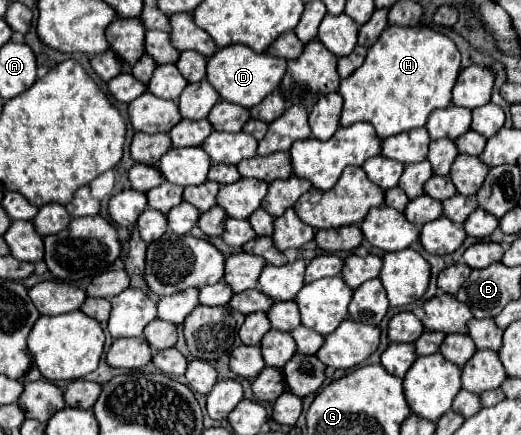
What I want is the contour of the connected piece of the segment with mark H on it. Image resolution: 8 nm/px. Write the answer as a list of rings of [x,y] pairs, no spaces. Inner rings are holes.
[[[425,25],[419,27],[387,27],[377,43],[367,51],[367,57],[359,69],[353,71],[347,79],[341,79],[339,95],[343,97],[343,113],[341,125],[353,125],[359,121],[367,121],[375,127],[379,139],[387,139],[391,135],[423,127],[431,111],[451,105],[451,89],[455,85],[457,73],[461,67],[461,55],[455,43],[433,31]]]

